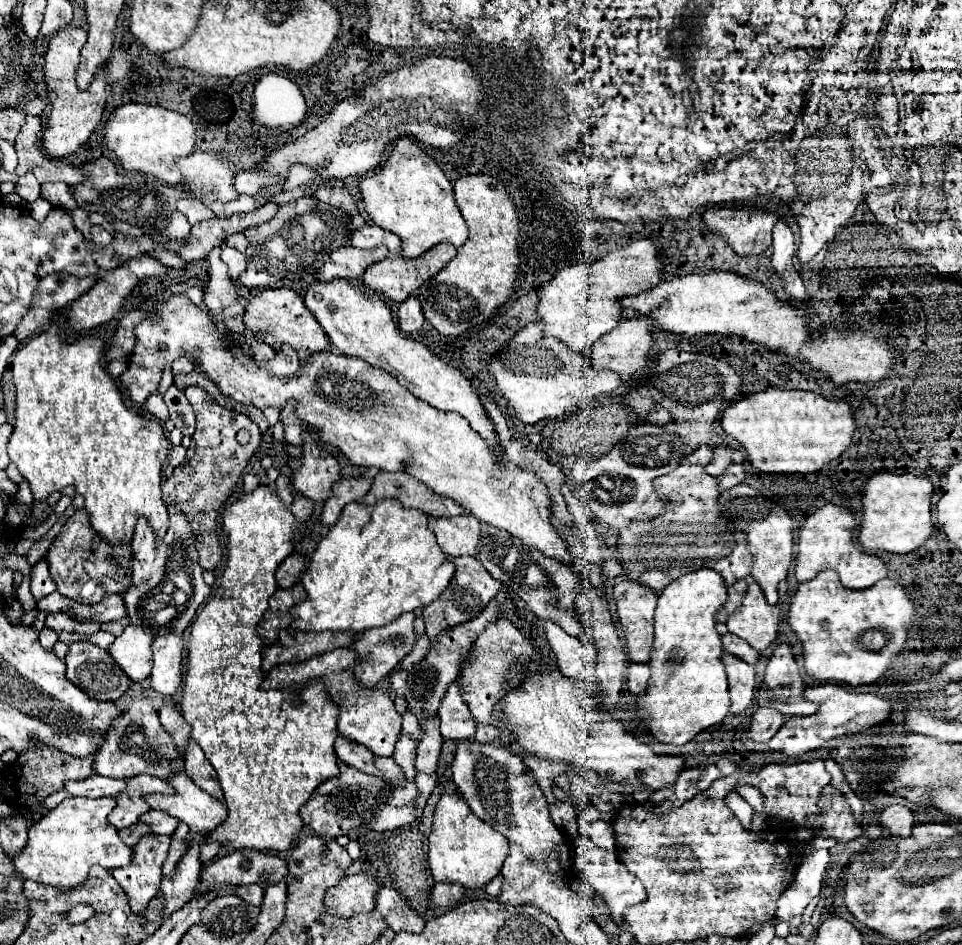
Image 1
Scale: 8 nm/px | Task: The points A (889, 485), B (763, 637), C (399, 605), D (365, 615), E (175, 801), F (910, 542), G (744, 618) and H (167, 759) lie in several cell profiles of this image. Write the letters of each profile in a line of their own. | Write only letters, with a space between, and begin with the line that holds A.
A F
B G
C D
E
H

